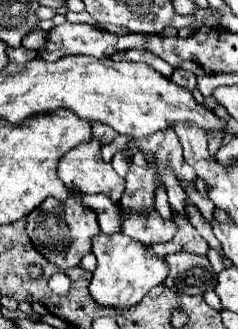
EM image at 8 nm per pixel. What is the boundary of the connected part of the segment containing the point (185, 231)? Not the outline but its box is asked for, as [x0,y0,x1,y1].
[151,215,207,255]

